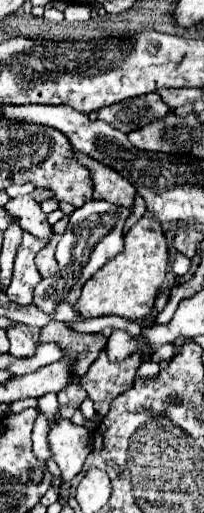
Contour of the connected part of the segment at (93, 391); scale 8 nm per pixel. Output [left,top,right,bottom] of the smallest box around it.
[81,354,143,416]

